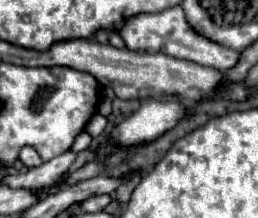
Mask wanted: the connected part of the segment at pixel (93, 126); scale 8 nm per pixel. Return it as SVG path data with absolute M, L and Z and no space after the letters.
M97 113L97 115L87 123L85 131L87 131L91 137L97 137L97 135L101 135L101 133L103 133L105 125L107 125L107 119L105 119L103 115L99 115L99 113Z

